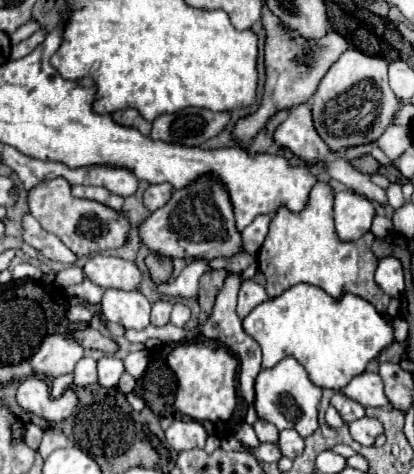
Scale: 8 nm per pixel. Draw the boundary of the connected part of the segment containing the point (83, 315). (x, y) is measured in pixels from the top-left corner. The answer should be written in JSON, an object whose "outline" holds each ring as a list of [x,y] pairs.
{"outline":[[[72,306],[72,308],[68,308],[66,318],[70,322],[90,322],[92,320],[92,314],[86,308],[82,308],[82,306]]]}

